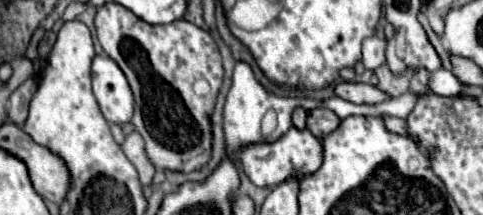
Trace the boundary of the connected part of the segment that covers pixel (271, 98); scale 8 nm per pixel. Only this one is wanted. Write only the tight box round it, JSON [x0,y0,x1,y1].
[225,61,299,153]

